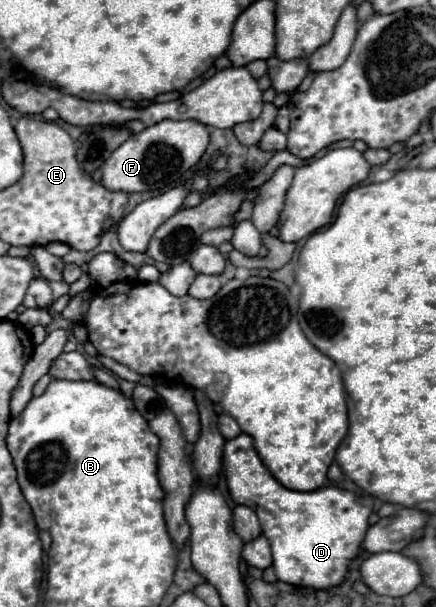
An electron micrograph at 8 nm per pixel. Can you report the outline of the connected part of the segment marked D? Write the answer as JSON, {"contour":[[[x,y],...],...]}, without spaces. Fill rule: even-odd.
{"contour":[[[240,434],[232,440],[226,440],[223,450],[222,466],[226,474],[226,484],[230,490],[230,496],[236,504],[248,506],[258,514],[262,534],[268,538],[272,546],[272,556],[276,556],[274,572],[278,580],[294,586],[306,586],[306,588],[330,588],[344,580],[350,560],[358,554],[358,540],[362,540],[362,532],[368,528],[368,516],[372,512],[372,500],[360,498],[354,492],[340,490],[336,486],[324,486],[316,492],[294,492],[278,484],[278,480],[266,470],[262,460],[258,458],[252,438],[248,434]],[[356,506],[360,506],[360,522],[356,514]]]}

